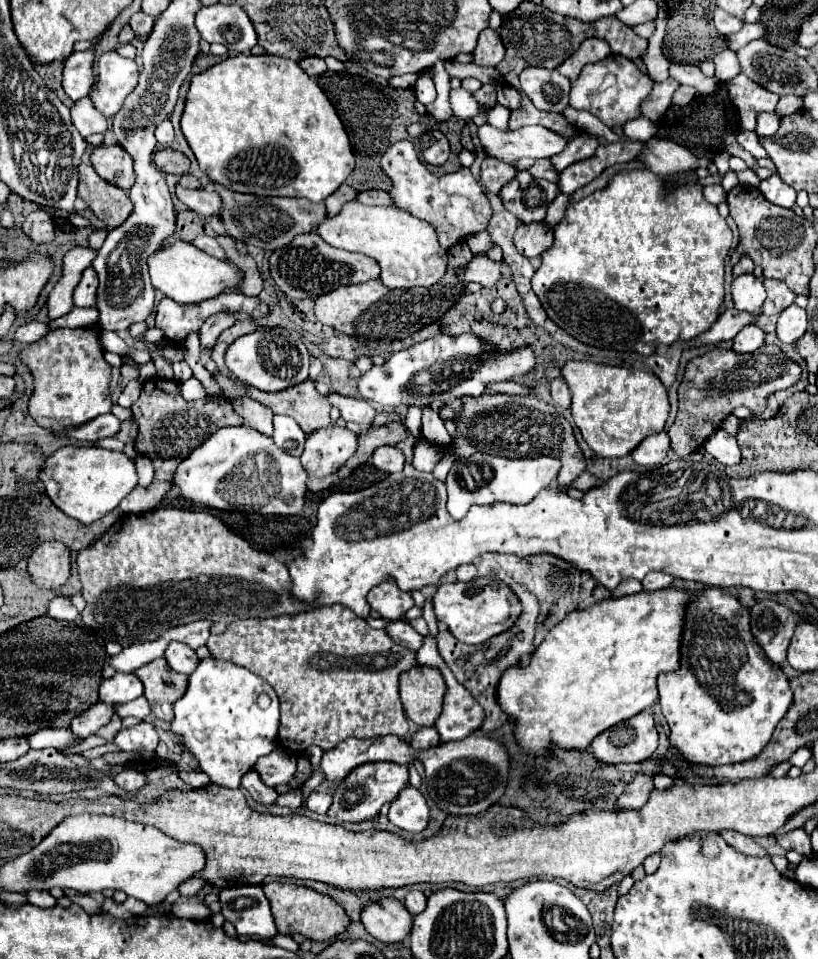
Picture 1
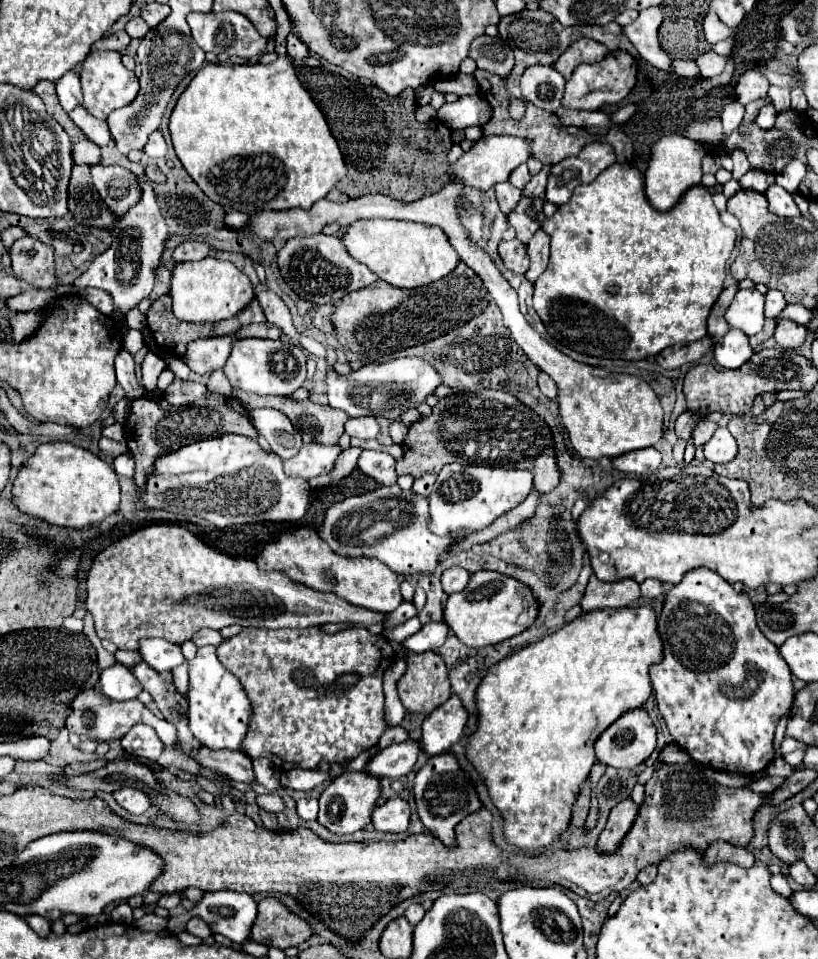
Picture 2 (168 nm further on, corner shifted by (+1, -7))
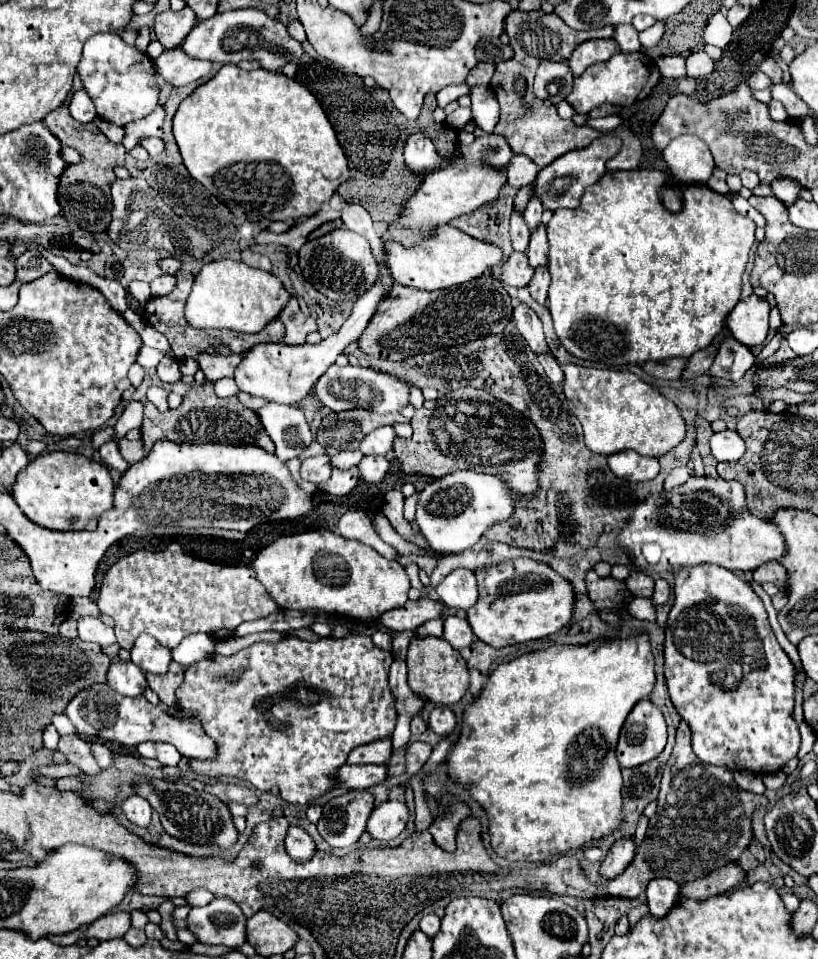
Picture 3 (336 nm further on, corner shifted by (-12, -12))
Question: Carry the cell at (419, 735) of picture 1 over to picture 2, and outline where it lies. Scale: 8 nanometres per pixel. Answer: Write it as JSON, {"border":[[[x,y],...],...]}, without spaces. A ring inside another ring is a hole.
{"border":[[[408,739],[398,745],[390,745],[384,751],[380,751],[376,757],[372,757],[372,761],[366,765],[368,773],[376,777],[400,779],[412,771],[420,749],[422,749],[420,743],[414,739]]]}

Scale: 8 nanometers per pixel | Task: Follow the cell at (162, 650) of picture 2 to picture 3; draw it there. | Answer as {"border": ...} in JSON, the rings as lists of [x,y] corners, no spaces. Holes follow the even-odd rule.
{"border":[[[141,634],[131,648],[131,662],[137,664],[143,672],[163,674],[169,668],[171,652],[165,646],[161,646],[155,638]]]}

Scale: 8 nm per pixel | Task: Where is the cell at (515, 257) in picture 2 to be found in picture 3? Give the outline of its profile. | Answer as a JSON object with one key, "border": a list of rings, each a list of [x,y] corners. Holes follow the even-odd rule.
{"border":[[[513,252],[509,260],[501,266],[501,280],[509,286],[515,286],[515,288],[527,286],[531,278],[533,278],[533,270],[523,252]]]}

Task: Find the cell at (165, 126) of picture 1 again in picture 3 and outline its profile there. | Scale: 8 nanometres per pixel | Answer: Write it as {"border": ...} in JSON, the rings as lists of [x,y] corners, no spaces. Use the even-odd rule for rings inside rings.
{"border":[[[153,136],[141,138],[139,140],[139,146],[143,146],[151,156],[157,156],[157,154],[163,152],[163,140],[161,138],[153,138]]]}

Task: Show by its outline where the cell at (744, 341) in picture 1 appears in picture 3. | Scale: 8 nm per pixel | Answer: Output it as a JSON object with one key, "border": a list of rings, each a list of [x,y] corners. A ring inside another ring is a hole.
{"border":[[[727,336],[727,340],[719,344],[709,374],[721,380],[739,380],[753,364],[755,364],[753,352],[747,346],[739,344],[735,338]]]}

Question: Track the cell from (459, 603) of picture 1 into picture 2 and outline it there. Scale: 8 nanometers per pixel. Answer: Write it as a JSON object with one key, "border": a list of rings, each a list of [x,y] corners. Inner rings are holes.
{"border":[[[478,571],[470,577],[464,591],[448,597],[444,605],[444,623],[466,647],[482,649],[528,629],[534,623],[536,613],[538,605],[528,587],[496,571]]]}

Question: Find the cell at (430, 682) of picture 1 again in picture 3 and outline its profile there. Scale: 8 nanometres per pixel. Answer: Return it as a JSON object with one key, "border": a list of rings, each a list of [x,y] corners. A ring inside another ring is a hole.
{"border":[[[415,636],[411,640],[409,650],[407,650],[407,680],[409,688],[417,694],[427,696],[427,700],[435,704],[455,704],[461,700],[461,696],[469,688],[469,670],[467,662],[461,658],[461,654],[443,638],[435,636]]]}

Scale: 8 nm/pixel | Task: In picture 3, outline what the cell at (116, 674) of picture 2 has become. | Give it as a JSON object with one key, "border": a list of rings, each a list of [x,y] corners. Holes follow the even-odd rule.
{"border":[[[123,660],[111,662],[111,668],[107,672],[107,682],[113,690],[129,698],[141,696],[143,690],[147,688],[143,670],[139,670],[139,666],[135,666],[133,662],[123,662]]]}

